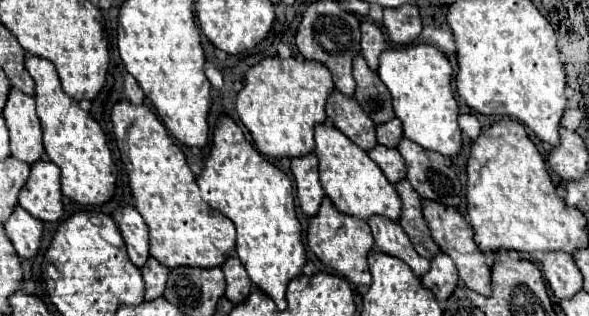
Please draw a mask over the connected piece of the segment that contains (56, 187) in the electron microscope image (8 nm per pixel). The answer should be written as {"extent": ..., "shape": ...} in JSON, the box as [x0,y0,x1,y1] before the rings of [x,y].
{"extent":[19,159,63,221],"shape":[[[41,159],[31,165],[29,181],[25,181],[19,193],[19,205],[41,221],[57,221],[63,215],[59,169],[55,163]]]}

